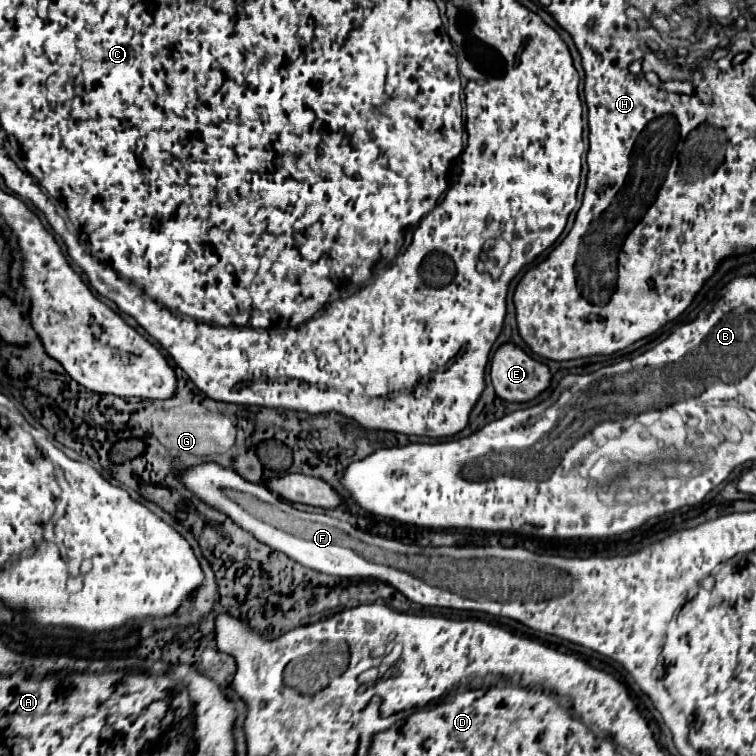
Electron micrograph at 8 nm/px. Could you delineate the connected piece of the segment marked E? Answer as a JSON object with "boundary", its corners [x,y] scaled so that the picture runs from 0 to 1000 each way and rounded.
{"boundary":[[[679,452],[663,455],[649,476],[649,505],[660,526],[700,532],[726,511],[729,492]]]}

